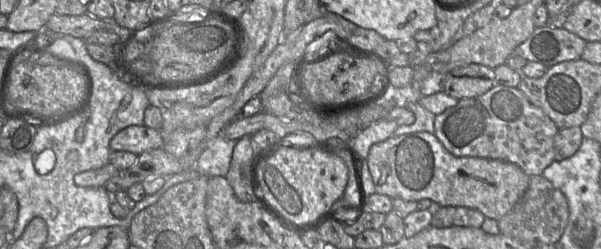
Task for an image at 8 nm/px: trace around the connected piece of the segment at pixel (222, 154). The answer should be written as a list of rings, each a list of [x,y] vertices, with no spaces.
[[[221,135],[210,140],[195,165],[195,171],[208,178],[226,177],[232,159],[232,153],[237,141]]]

